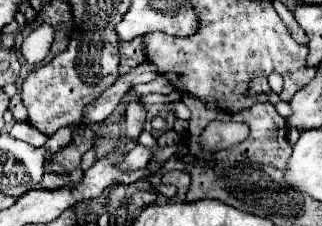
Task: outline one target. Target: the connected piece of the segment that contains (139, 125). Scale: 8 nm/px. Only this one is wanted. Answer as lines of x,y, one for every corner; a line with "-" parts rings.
130,100
126,106
126,136
136,140
144,128
146,110
138,100

